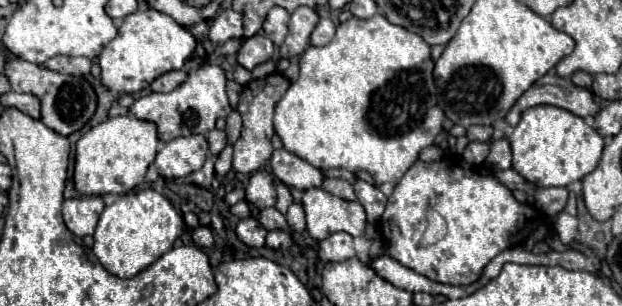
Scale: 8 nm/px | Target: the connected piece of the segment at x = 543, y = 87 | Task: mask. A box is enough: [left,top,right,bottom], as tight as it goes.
[504,74,600,126]

